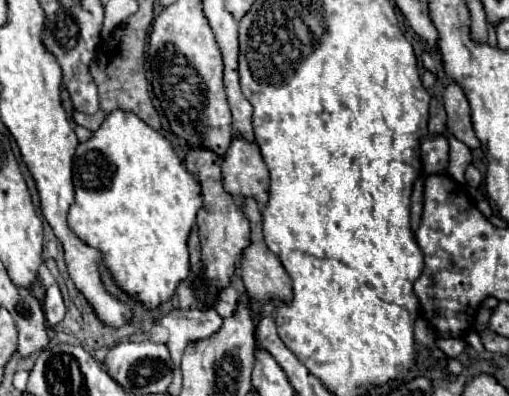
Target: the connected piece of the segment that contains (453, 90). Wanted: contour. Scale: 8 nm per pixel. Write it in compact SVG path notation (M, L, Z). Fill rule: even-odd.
M450 83L444 91L444 109L448 113L448 121L446 121L448 133L452 133L458 141L466 143L470 149L476 149L480 141L474 135L470 123L470 107L462 89L456 83Z

